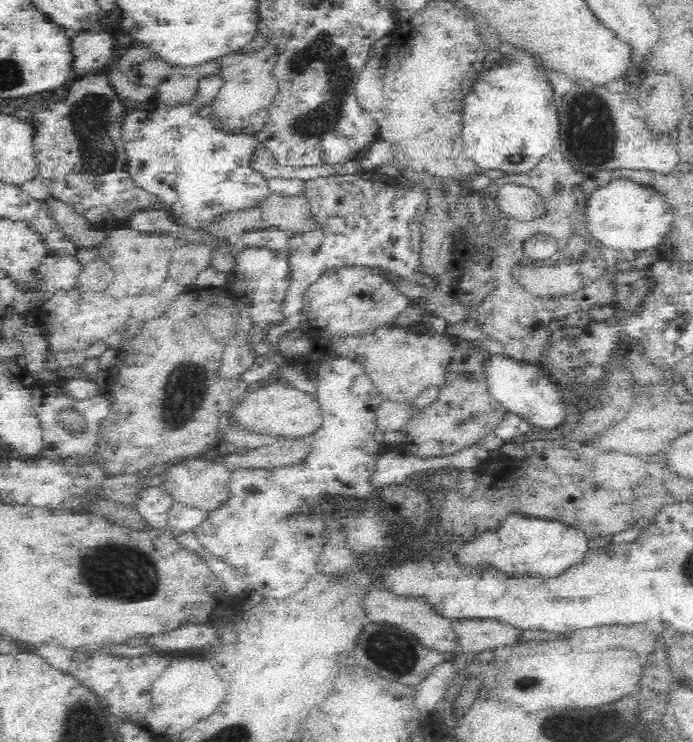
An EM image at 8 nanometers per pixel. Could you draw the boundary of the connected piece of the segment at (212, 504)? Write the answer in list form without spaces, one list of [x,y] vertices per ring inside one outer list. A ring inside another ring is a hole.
[[[193,457],[182,463],[168,466],[166,475],[162,479],[162,487],[174,497],[174,500],[199,508],[200,512],[209,513],[220,508],[228,500],[230,478],[231,470],[222,461],[213,462]]]

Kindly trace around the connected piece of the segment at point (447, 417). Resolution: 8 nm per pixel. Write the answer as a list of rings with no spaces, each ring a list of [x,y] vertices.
[[[457,342],[452,362],[448,365],[446,382],[438,398],[424,407],[402,429],[404,440],[409,442],[408,452],[423,462],[454,455],[464,448],[472,448],[494,430],[505,408],[489,394],[484,380],[482,363],[489,353]]]

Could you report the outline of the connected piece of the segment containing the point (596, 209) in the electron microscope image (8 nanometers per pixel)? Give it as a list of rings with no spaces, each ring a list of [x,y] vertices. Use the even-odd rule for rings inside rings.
[[[630,178],[614,180],[604,188],[597,186],[588,196],[583,210],[590,238],[596,239],[605,251],[619,251],[624,262],[634,261],[637,253],[662,242],[662,236],[669,232],[668,226],[674,220],[671,205],[666,204],[654,188],[646,186],[640,186]]]

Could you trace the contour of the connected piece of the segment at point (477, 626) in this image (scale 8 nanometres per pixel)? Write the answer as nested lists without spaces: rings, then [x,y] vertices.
[[[454,620],[452,622],[460,647],[473,653],[493,650],[499,646],[513,646],[519,643],[518,636],[523,630],[502,623],[499,620]]]

